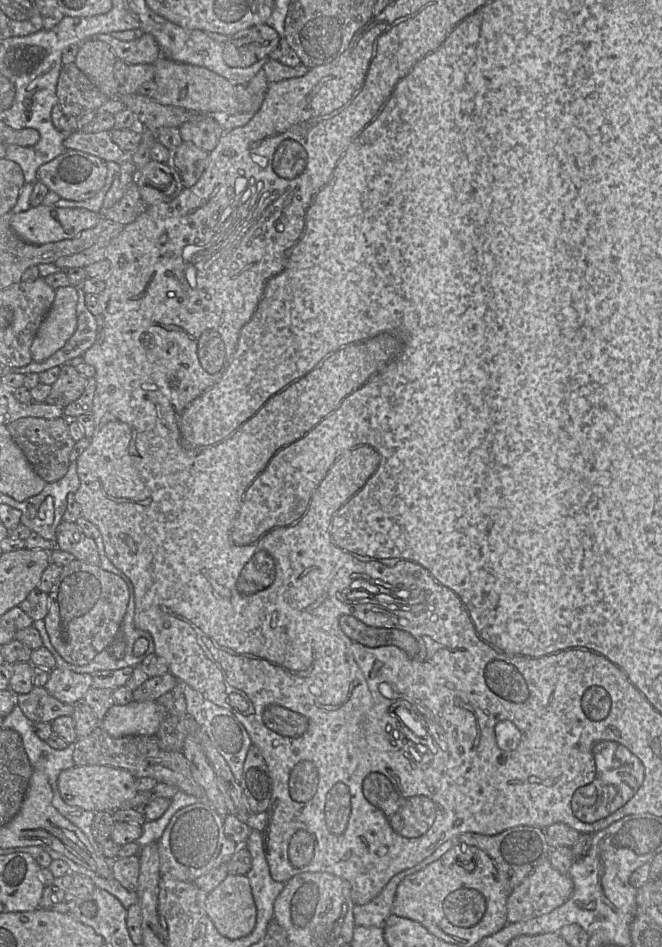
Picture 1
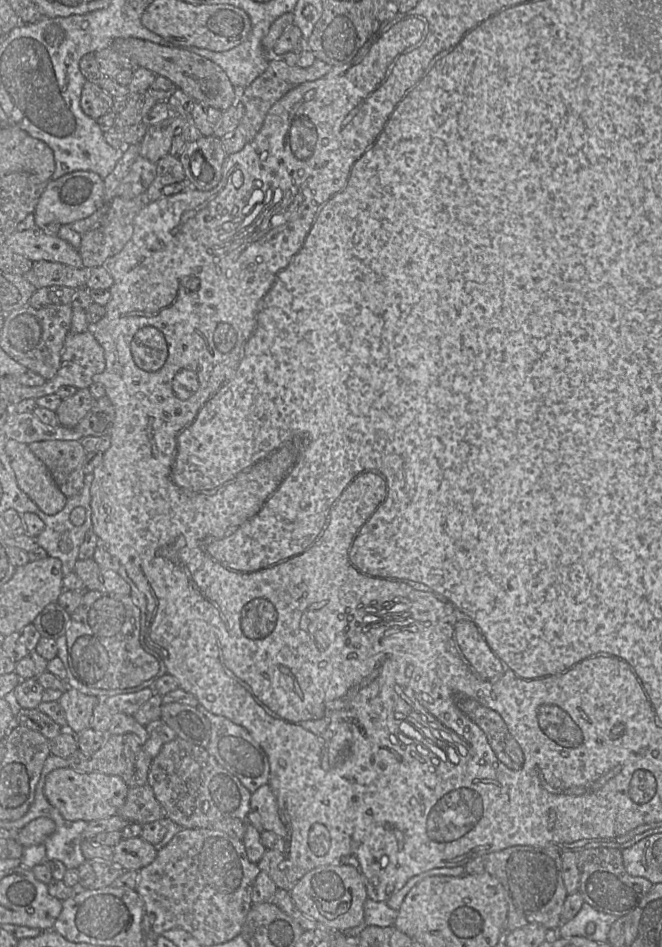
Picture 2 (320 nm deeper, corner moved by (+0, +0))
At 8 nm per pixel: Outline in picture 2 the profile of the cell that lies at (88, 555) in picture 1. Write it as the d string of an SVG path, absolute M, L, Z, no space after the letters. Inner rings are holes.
M94 558L78 559L75 563L74 572L82 579L87 590L131 595L130 585L119 573L102 569Z

